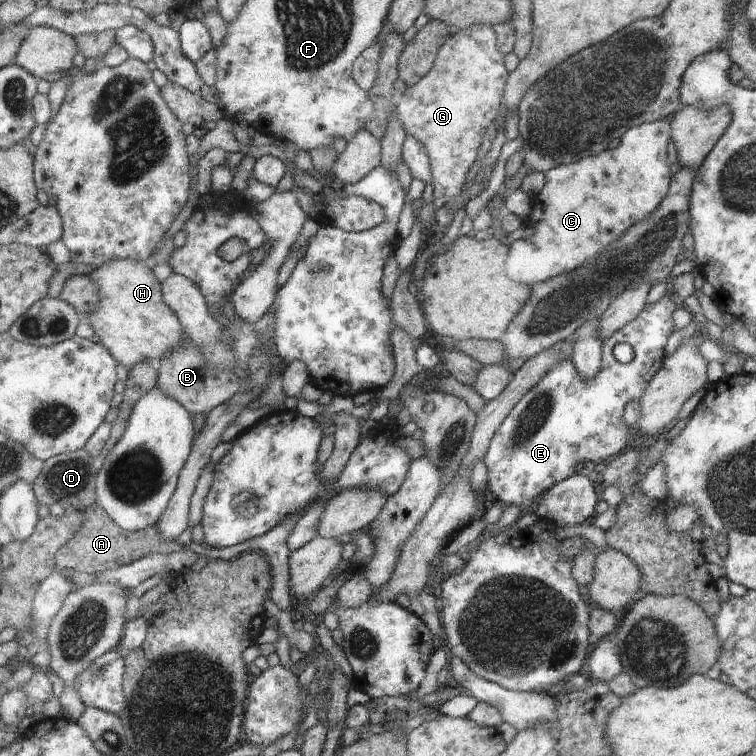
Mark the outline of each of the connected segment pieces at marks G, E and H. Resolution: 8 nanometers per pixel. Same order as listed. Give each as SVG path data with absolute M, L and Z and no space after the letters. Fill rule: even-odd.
M476 23L453 34L442 47L433 71L418 84L407 87L397 99L396 110L408 136L415 136L423 142L431 156L434 180L429 194L436 211L448 206L454 196L464 188L468 171L477 160L478 146L482 144L484 132L492 125L492 120L498 116L504 103L508 80L508 70L502 62L496 30L491 25Z
M670 292L666 296L662 297L659 302L650 307L645 307L645 309L634 319L632 322L623 326L617 333L614 333L614 336L611 336L609 339L606 339L603 342L601 348L601 361L602 366L598 371L598 374L591 381L584 381L583 378L577 373L576 368L572 364L572 361L564 361L563 363L557 364L550 372L546 373L546 376L543 376L543 379L536 385L533 386L512 408L508 413L508 416L497 426L496 432L493 434L492 440L488 445L486 454L483 456L484 464L486 464L488 472L488 481L486 488L496 496L499 500L499 503L504 506L519 506L520 510L525 514L531 514L534 512L536 514L537 509L539 508L538 498L541 498L542 494L546 493L551 487L556 483L567 479L568 477L574 476L576 474L576 465L580 464L581 460L585 462L604 460L608 456L614 456L622 452L622 448L627 445L628 438L630 438L630 429L629 426L624 423L624 407L628 402L633 400L639 400L642 396L644 390L646 390L647 384L652 380L652 377L660 370L662 366L664 354L664 346L668 342L668 338L674 332L674 325L671 319L672 313L676 310L677 306L680 303L674 298ZM620 342L626 342L632 346L634 350L634 358L628 364L620 363L614 357L614 346Z
M116 259L96 268L90 276L101 286L101 310L88 315L101 342L128 372L145 361L168 359L186 340L178 313L165 299L163 282L148 262Z

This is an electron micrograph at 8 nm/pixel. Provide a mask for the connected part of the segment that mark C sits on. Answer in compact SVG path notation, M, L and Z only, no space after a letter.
M662 119L632 128L622 136L616 150L602 152L592 158L584 158L578 164L558 165L545 174L542 191L531 198L532 214L522 224L532 227L534 235L509 242L505 272L510 279L530 286L547 281L550 277L570 272L586 261L595 259L613 242L638 221L644 220L662 202L669 191L673 177L666 158L668 141L671 139L670 121Z

